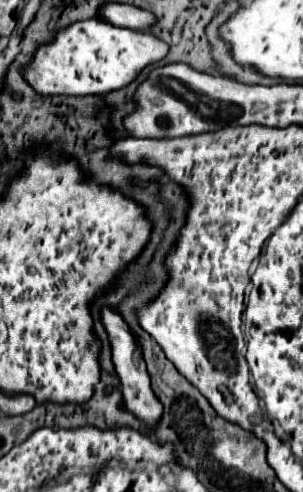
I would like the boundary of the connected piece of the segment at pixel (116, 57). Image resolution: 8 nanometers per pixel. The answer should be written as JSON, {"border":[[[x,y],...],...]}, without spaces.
{"border":[[[82,20],[76,22],[64,30],[58,32],[56,40],[52,44],[46,44],[36,50],[34,60],[22,70],[22,76],[26,82],[38,92],[38,94],[108,94],[114,90],[120,90],[128,86],[136,76],[154,62],[160,62],[168,54],[170,46],[166,42],[160,42],[158,36],[150,32],[138,32],[130,28],[118,28],[104,20]]]}

